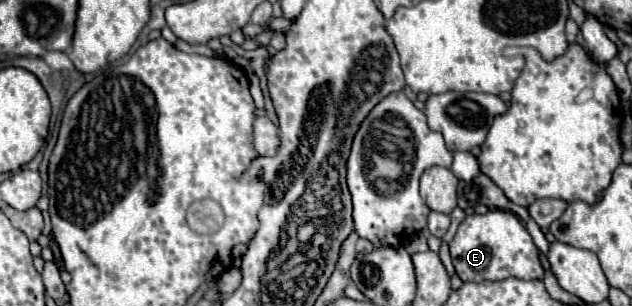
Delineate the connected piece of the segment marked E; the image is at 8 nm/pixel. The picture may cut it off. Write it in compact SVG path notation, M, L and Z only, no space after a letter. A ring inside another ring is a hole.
M489 210L487 214L467 216L461 222L453 242L449 244L449 252L457 276L463 282L497 282L511 276L519 280L543 280L545 276L533 238L519 222L519 218L511 212Z

